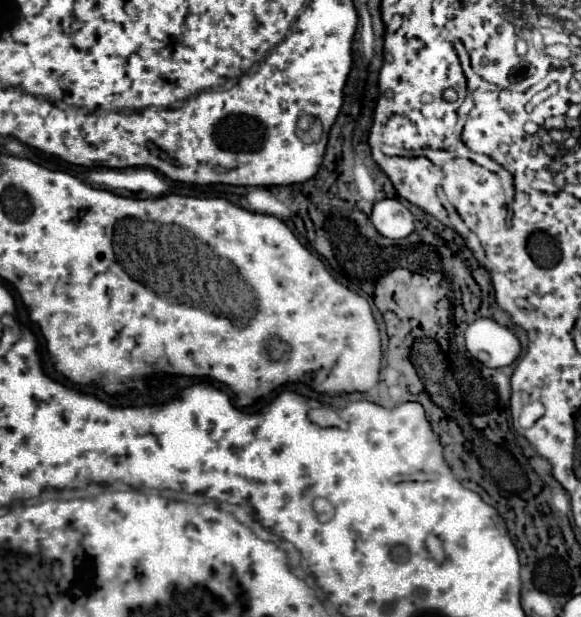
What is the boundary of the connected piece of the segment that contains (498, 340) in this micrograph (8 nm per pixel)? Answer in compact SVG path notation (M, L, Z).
M479 318L469 324L465 330L465 342L469 354L487 368L509 366L521 352L517 336L489 318Z

